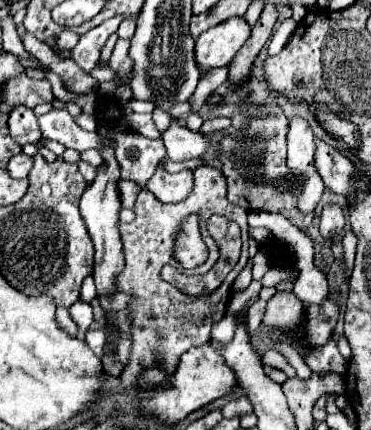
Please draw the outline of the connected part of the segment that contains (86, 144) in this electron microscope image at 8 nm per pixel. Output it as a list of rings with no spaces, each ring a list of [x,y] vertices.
[[[51,109],[49,113],[41,115],[37,119],[37,123],[39,123],[41,137],[45,137],[45,139],[53,139],[79,153],[85,149],[91,149],[91,147],[99,149],[97,133],[81,129],[65,109]]]

